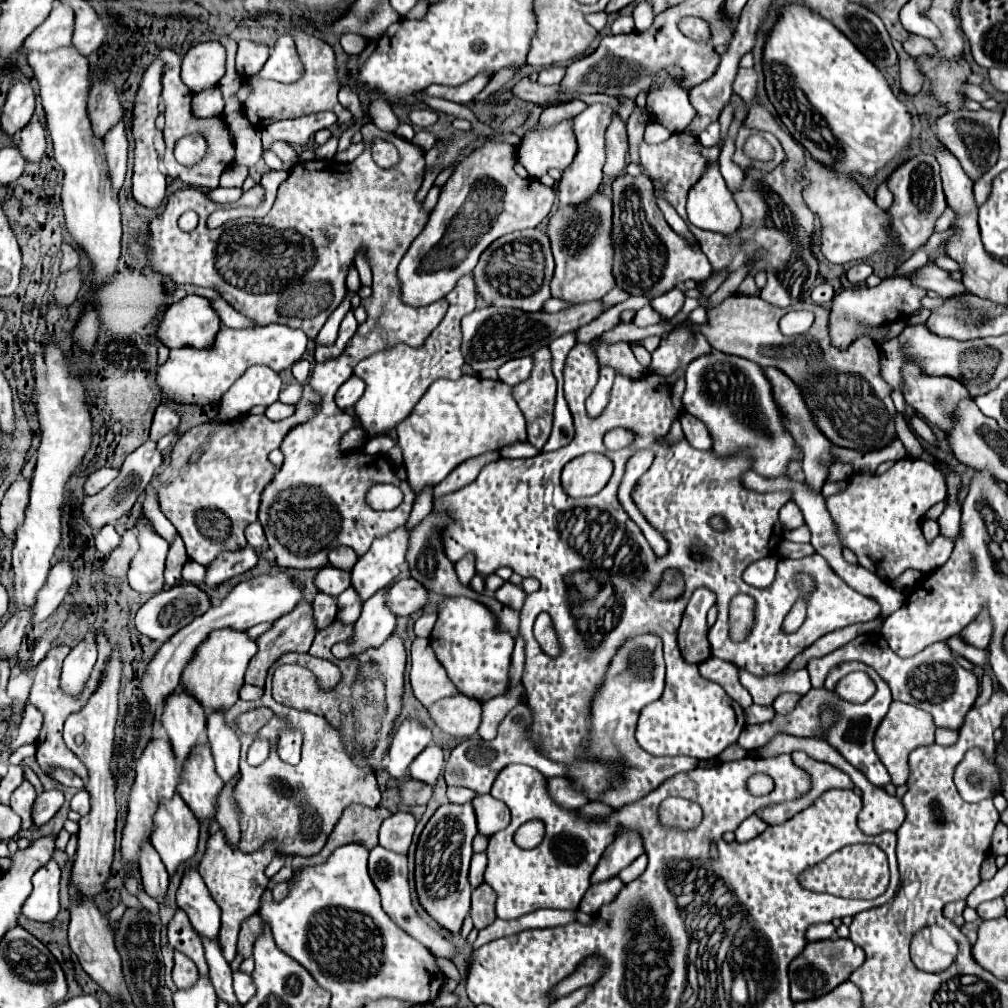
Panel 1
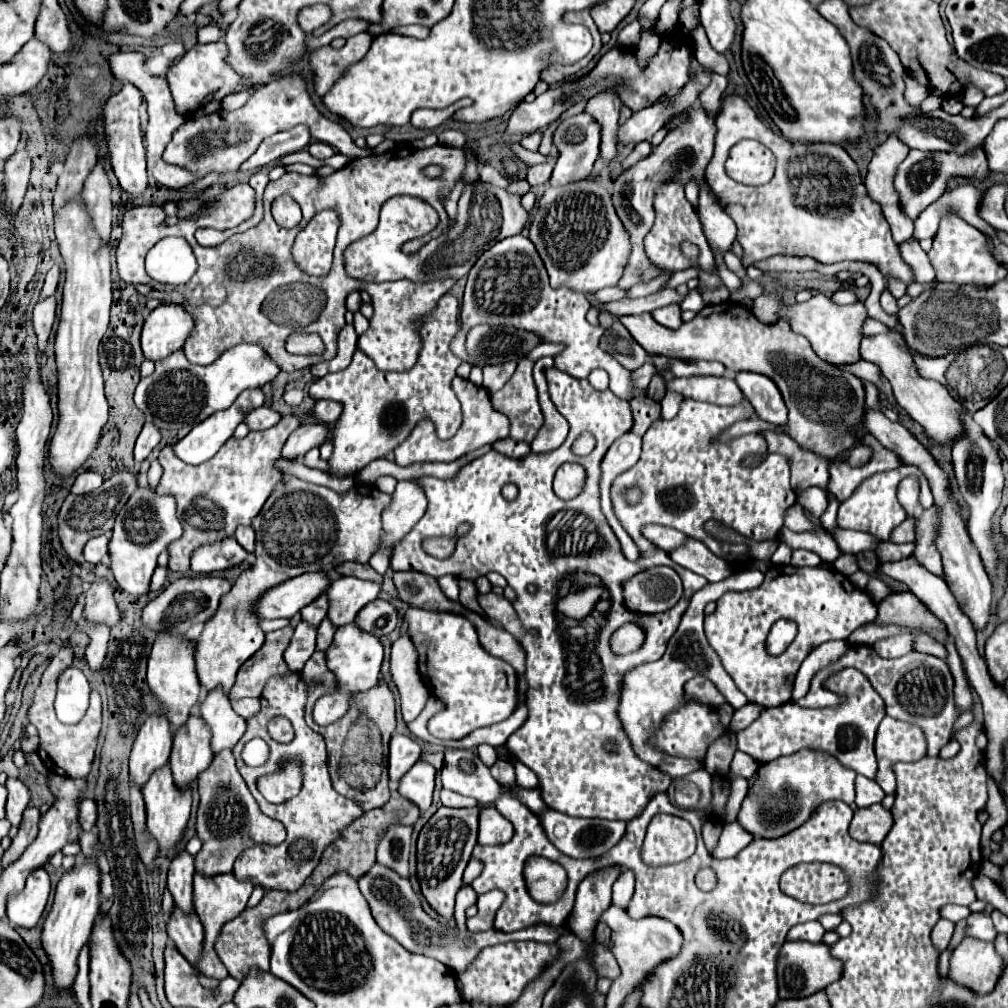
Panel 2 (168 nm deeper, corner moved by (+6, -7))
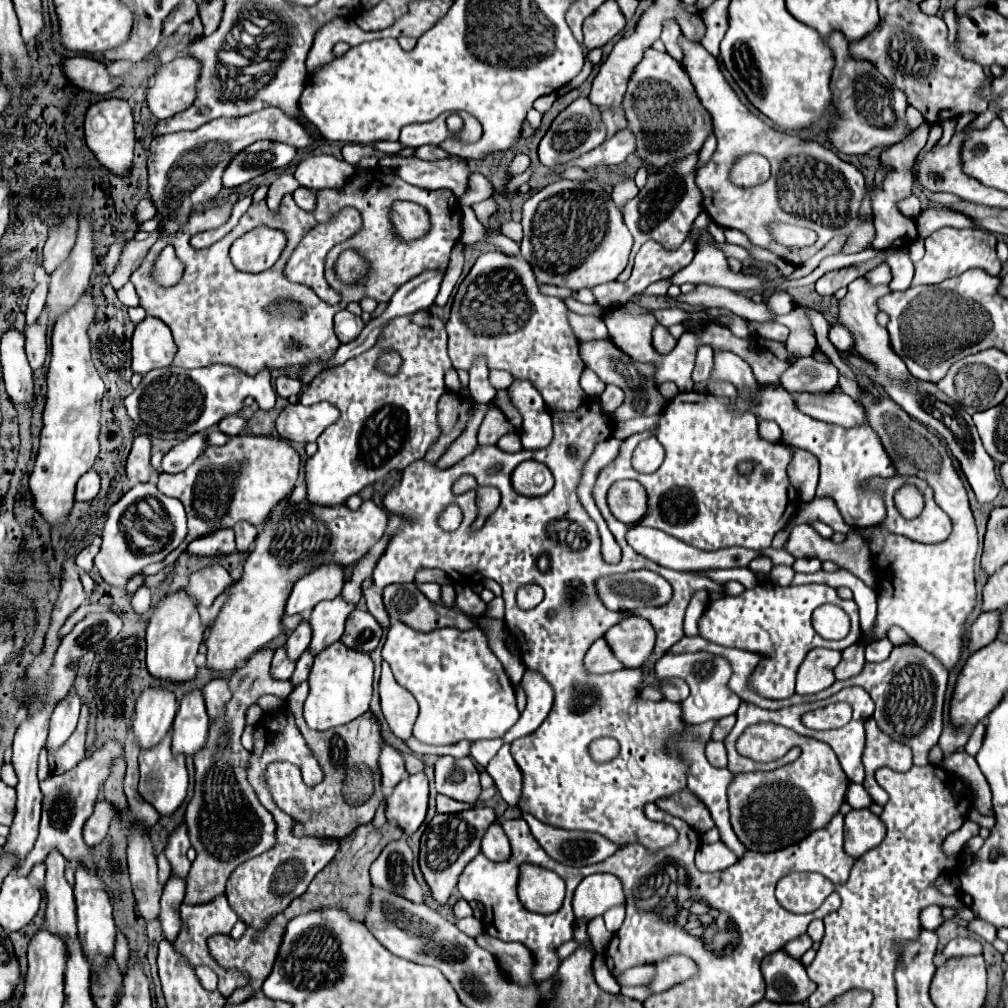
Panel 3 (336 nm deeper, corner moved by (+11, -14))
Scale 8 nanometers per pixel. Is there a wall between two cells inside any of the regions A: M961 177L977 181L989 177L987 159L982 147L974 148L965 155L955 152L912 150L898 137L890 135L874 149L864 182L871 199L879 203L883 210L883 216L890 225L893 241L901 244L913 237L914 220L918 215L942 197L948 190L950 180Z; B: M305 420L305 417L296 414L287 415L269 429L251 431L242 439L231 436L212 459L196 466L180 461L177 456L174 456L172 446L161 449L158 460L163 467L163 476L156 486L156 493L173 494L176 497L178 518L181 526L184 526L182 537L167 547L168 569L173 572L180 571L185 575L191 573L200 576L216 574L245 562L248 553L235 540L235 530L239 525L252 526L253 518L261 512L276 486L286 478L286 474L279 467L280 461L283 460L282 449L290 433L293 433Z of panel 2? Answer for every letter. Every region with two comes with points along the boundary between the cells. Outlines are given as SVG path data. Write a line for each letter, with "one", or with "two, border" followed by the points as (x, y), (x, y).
A: two, border (911, 149), (898, 165), (893, 177), (893, 184), (898, 193), (902, 210), (913, 220)
B: two, border (233, 536), (225, 536), (220, 540), (198, 546), (189, 558), (190, 572)

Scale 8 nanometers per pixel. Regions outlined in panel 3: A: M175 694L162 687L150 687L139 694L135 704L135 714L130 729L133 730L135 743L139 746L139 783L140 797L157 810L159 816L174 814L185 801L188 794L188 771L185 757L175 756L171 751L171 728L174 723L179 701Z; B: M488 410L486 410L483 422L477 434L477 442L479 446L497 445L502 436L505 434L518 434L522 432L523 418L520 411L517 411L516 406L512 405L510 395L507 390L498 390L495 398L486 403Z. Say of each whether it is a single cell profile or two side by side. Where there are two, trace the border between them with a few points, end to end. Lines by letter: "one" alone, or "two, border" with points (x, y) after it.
A: two, border (170, 733), (155, 745), (139, 751)
B: one

